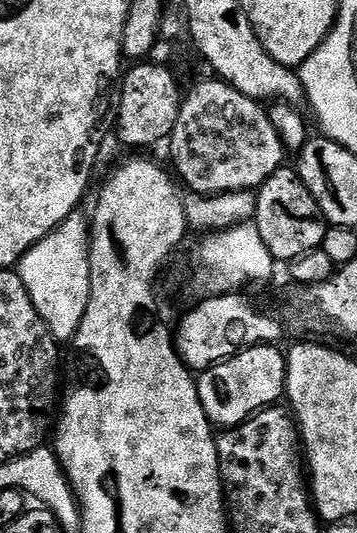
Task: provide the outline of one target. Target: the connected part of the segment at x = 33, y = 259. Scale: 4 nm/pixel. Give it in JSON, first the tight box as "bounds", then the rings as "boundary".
{"bounds":[17,214,91,344],"boundary":[[[82,214],[70,215],[53,233],[26,251],[17,264],[17,273],[45,325],[60,344],[75,338],[91,296],[91,232]]]}

